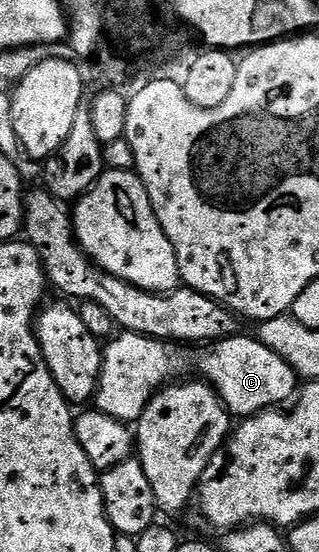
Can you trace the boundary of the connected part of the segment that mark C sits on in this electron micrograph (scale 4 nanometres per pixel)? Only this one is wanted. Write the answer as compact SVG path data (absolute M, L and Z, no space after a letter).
M121 331L104 344L101 352L101 376L97 382L95 396L96 410L102 411L107 417L115 417L115 421L120 423L136 424L137 420L143 417L143 409L147 409L153 396L162 387L182 377L196 376L193 375L196 371L201 374L198 376L217 392L226 411L233 417L248 417L258 415L260 411L280 408L285 402L288 404L299 391L297 372L291 369L291 365L287 365L287 361L283 361L283 357L279 357L279 353L267 349L267 345L263 345L256 337L249 336L248 339L244 333L238 333L230 335L228 339L218 339L201 350L190 349L176 341L149 339L139 333Z

